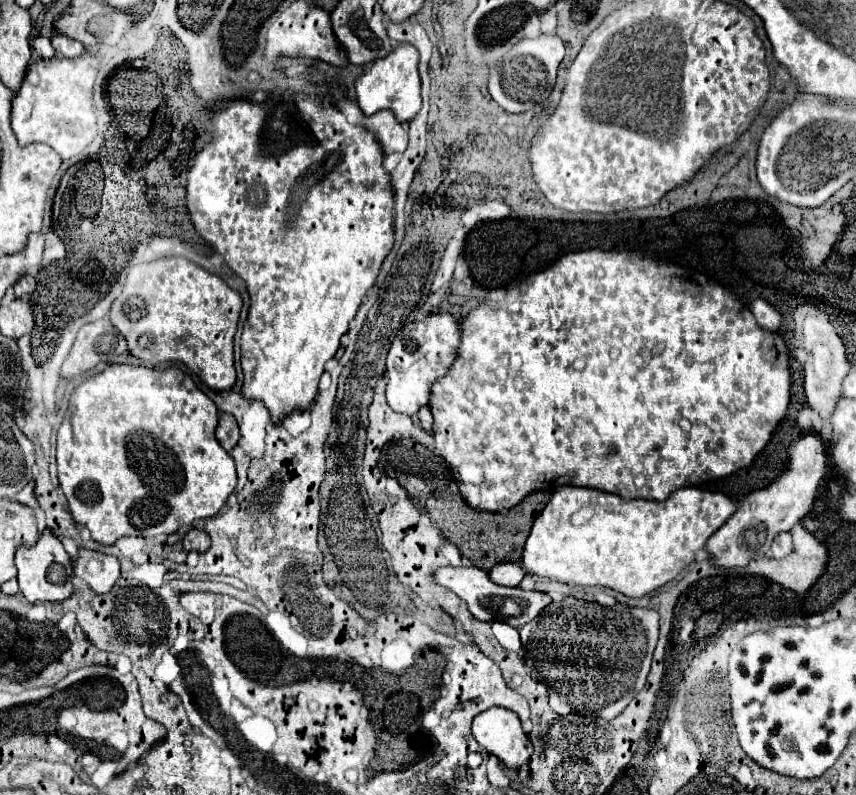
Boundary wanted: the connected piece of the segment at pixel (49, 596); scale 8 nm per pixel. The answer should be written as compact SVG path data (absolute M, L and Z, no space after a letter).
M45 530L45 534L41 534L41 538L37 540L35 546L25 548L21 546L17 550L15 556L15 564L17 564L17 580L19 580L19 588L21 594L31 602L63 602L73 594L73 562L69 558L69 554L65 552L61 540L51 532Z

